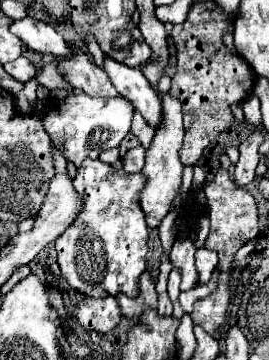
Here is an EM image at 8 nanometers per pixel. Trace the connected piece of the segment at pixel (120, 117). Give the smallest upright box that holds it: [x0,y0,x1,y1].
[43,94,133,168]

